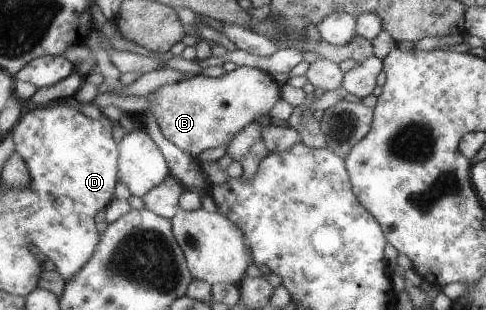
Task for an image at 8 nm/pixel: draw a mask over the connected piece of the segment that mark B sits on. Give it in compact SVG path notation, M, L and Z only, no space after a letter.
M241 65L220 77L195 75L182 82L160 86L147 98L163 134L195 157L209 148L227 148L247 124L271 112L282 98L281 89L281 84L268 72Z

